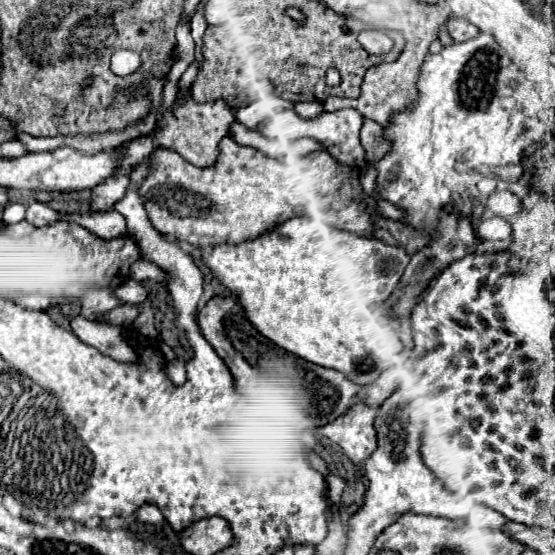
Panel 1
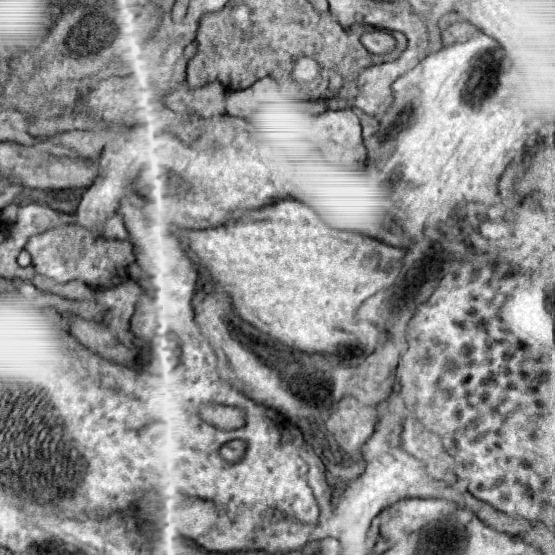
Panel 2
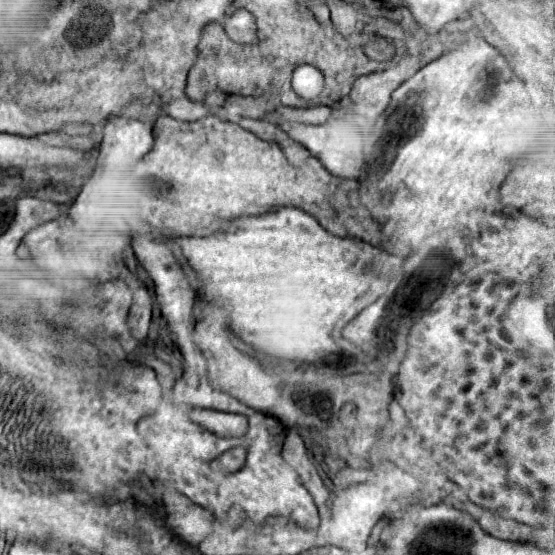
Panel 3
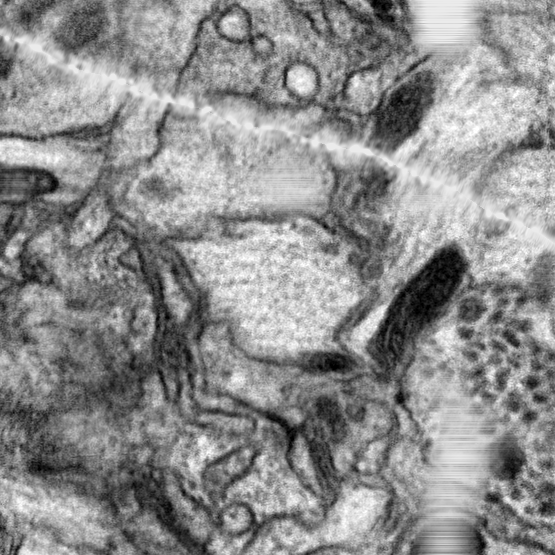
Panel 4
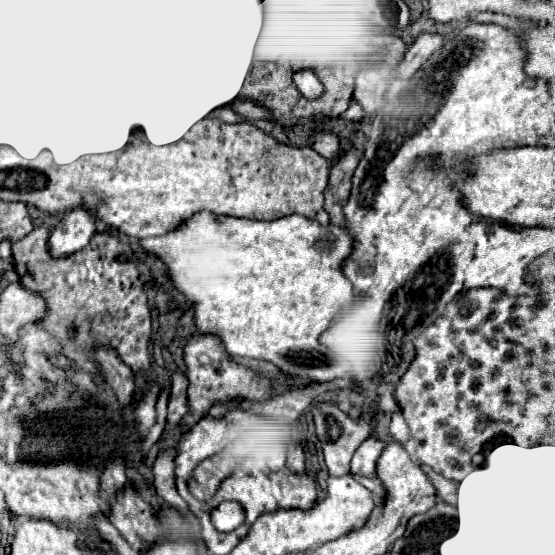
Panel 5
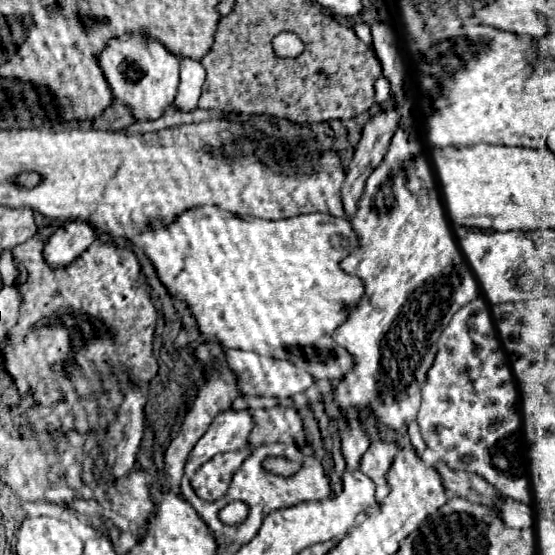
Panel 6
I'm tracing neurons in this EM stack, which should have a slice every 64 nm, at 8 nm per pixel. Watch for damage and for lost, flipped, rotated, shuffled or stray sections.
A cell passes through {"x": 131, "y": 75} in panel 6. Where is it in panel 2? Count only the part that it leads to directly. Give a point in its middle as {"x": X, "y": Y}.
{"x": 125, "y": 155}

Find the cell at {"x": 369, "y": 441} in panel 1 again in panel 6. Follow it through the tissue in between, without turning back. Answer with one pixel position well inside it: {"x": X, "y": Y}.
{"x": 377, "y": 464}

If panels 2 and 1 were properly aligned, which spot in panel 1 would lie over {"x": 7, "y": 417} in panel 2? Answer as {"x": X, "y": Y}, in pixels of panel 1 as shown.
{"x": 9, "y": 417}

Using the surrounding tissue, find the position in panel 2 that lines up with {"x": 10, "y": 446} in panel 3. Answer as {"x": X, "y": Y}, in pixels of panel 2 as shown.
{"x": 11, "y": 454}

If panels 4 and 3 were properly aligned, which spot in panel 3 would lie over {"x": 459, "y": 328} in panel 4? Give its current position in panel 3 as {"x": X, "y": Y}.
{"x": 453, "y": 325}

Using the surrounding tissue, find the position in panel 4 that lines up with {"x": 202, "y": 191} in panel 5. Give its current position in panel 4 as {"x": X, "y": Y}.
{"x": 208, "y": 194}

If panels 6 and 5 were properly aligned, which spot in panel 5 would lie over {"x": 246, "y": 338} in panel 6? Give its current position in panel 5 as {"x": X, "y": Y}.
{"x": 233, "y": 341}

